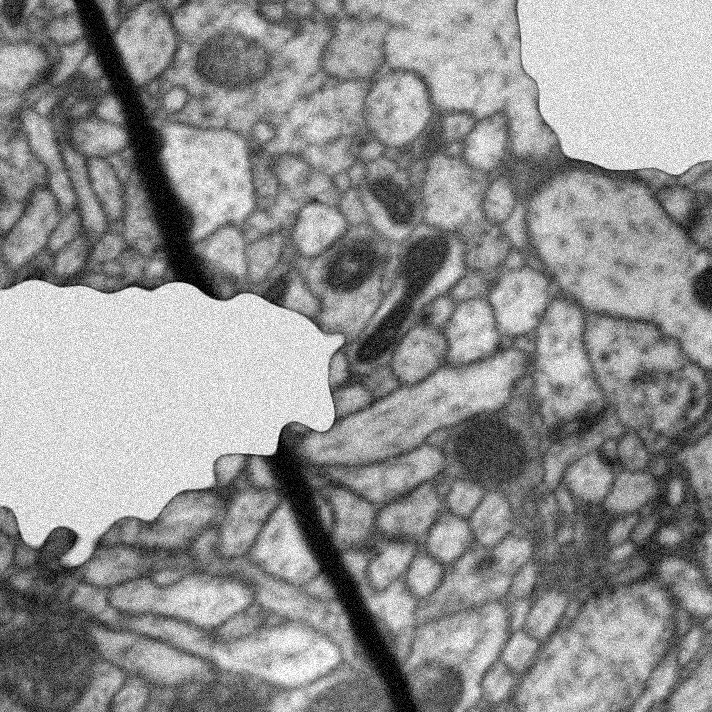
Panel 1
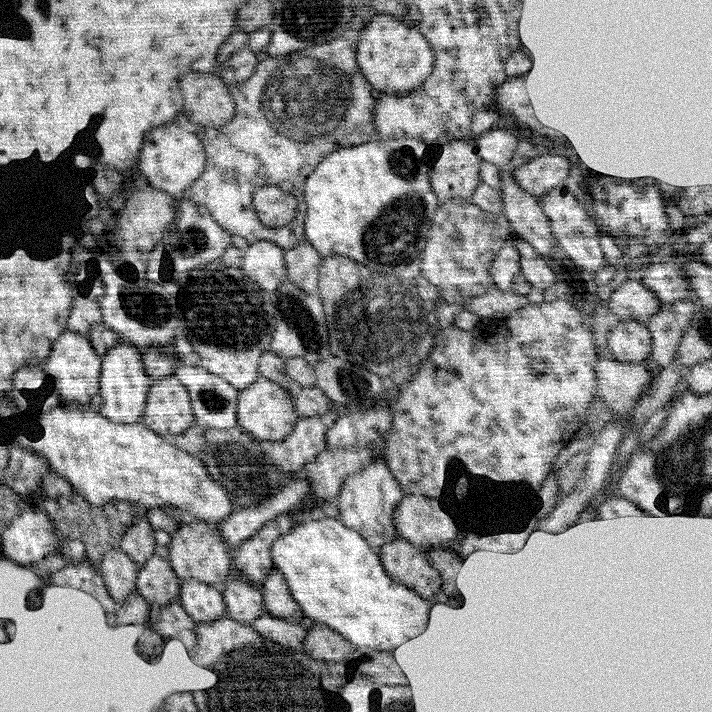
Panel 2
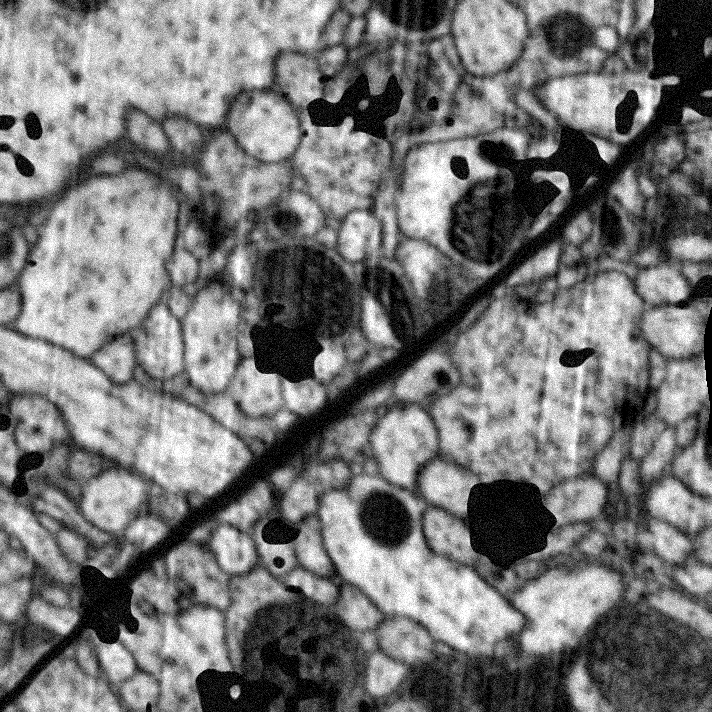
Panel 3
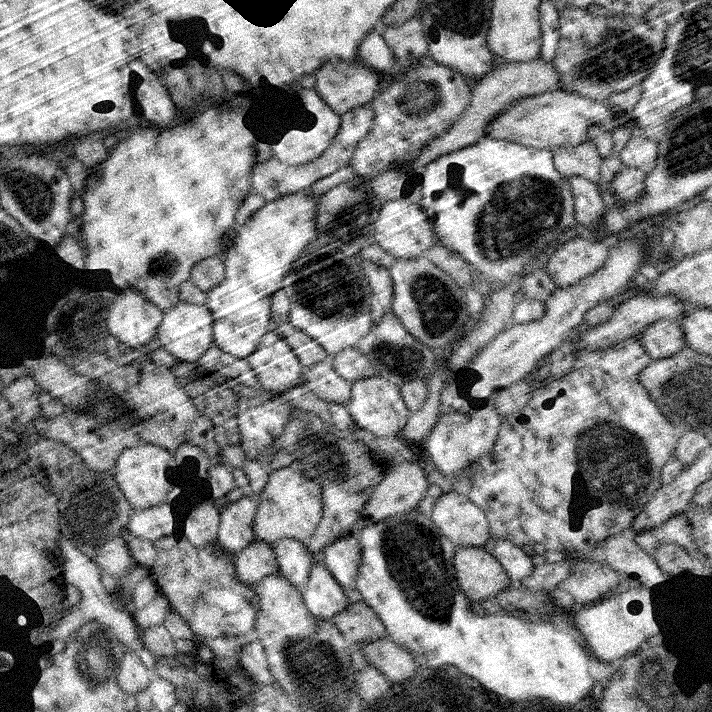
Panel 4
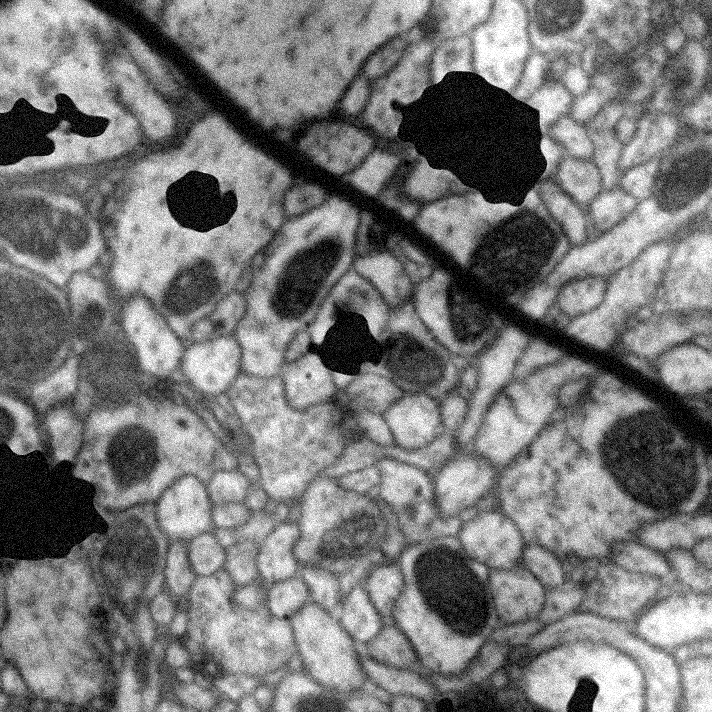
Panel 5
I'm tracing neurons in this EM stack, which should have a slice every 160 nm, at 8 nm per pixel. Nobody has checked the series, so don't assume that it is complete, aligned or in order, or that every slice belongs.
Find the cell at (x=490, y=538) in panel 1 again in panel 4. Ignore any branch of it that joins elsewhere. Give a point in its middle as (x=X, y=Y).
(x=201, y=528)

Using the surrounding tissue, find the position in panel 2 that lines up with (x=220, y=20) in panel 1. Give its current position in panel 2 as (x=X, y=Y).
(x=317, y=55)

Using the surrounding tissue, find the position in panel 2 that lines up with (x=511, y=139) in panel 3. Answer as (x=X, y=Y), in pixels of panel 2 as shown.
(x=421, y=141)

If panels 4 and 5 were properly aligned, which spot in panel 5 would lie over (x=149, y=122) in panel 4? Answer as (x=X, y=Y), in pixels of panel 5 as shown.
(x=163, y=159)

